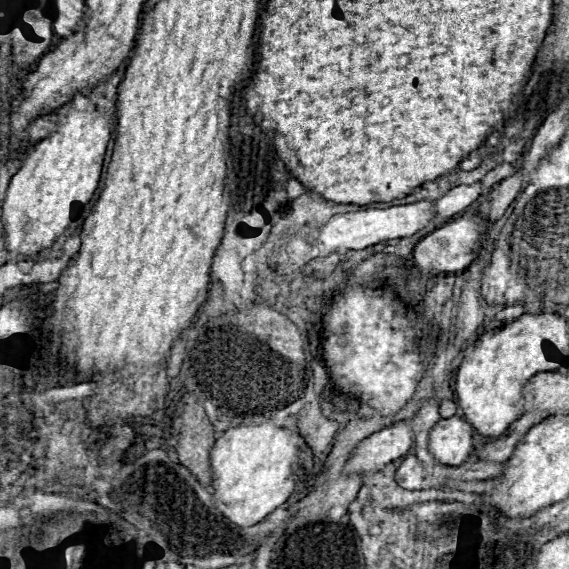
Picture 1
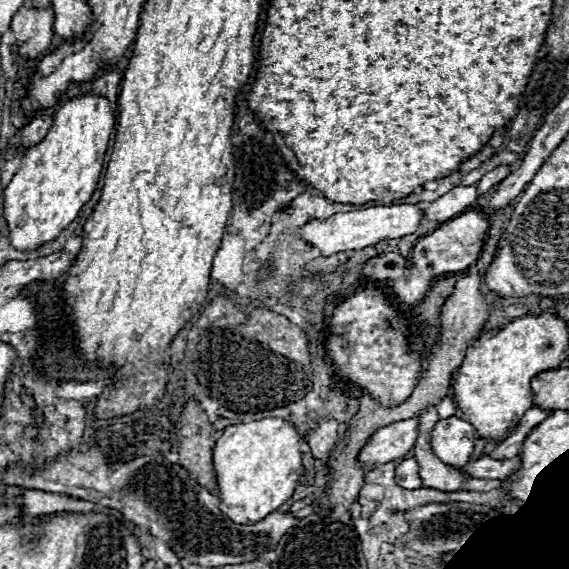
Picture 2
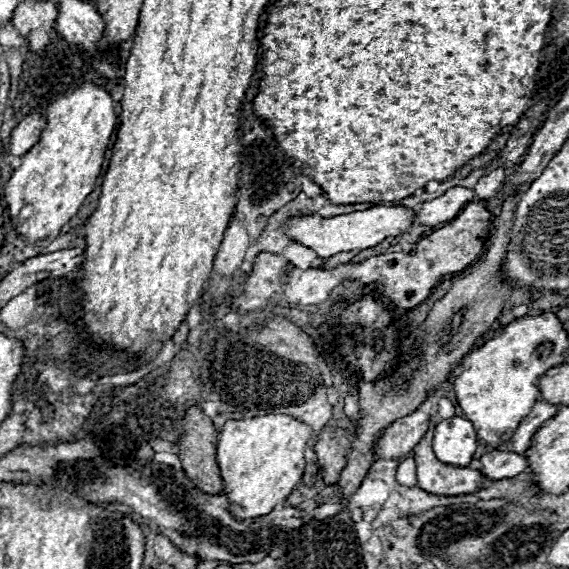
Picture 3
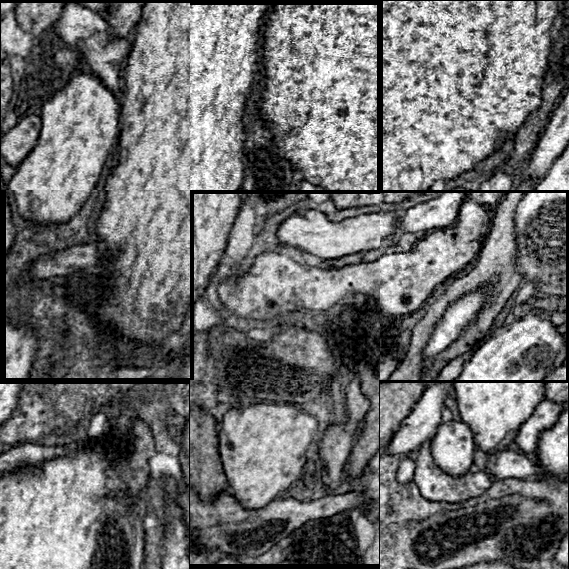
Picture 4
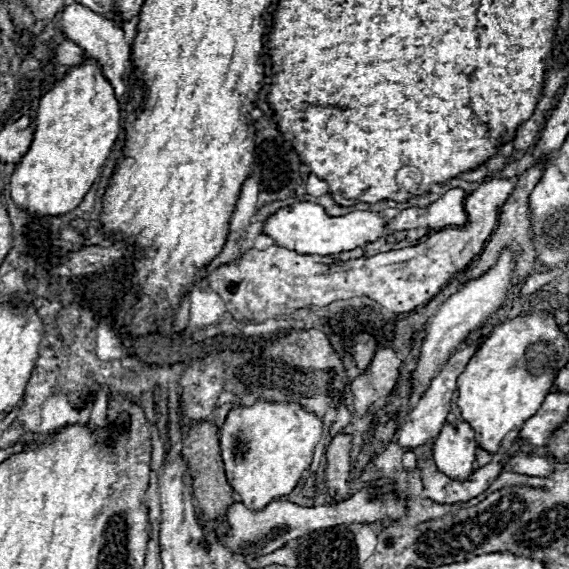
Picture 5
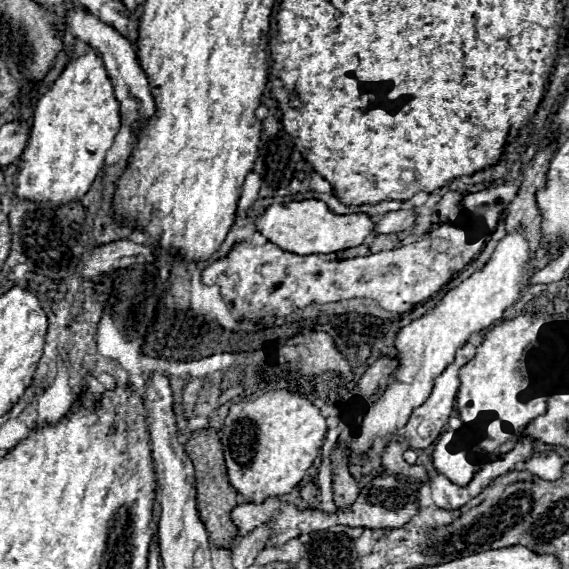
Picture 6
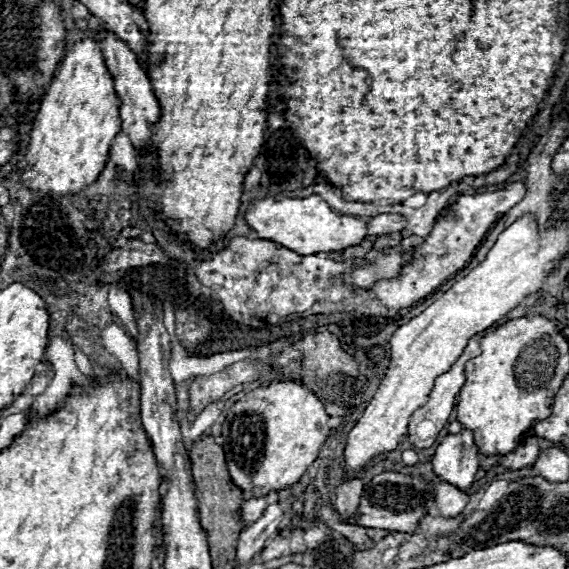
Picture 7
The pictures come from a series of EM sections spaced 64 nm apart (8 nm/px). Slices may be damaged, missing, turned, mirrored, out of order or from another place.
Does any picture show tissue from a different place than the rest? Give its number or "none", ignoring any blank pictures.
none

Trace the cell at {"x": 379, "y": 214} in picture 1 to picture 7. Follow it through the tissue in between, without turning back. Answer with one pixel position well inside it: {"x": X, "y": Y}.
{"x": 307, "y": 226}

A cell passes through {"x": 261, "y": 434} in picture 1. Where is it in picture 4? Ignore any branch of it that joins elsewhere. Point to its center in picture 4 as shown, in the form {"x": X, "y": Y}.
{"x": 263, "y": 449}

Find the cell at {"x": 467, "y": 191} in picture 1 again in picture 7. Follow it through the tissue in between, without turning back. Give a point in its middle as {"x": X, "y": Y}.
{"x": 384, "y": 223}

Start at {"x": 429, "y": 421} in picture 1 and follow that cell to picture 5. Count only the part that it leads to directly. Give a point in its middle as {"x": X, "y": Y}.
{"x": 442, "y": 489}

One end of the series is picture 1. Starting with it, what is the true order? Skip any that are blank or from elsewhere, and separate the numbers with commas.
1, 2, 3, 4, 5, 6, 7

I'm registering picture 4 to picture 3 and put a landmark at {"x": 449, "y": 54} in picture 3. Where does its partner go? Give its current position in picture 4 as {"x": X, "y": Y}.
{"x": 452, "y": 55}

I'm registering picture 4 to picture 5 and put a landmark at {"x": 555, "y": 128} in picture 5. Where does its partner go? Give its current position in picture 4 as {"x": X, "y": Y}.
{"x": 558, "y": 129}

